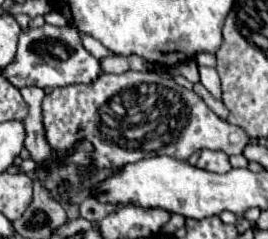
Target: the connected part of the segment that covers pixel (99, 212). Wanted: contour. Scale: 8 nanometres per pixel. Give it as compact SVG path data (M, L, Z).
M89 195L89 197L85 197L85 199L81 201L79 213L81 213L83 219L87 219L87 221L91 221L91 223L97 223L97 221L101 221L105 215L109 215L109 213L121 209L121 207L123 207L121 203L117 203L117 205L113 205L113 203L101 203L95 195Z

